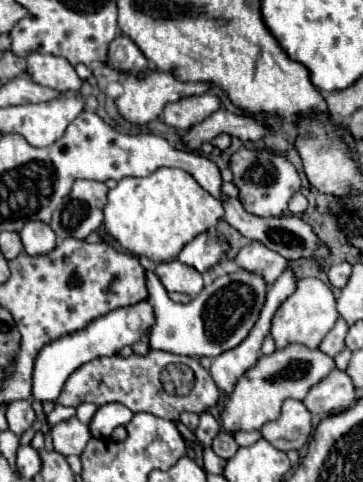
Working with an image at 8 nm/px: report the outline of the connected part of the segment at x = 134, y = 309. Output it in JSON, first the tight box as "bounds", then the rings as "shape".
{"bounds":[32,301,154,401],"shape":[[[140,301],[130,307],[114,309],[106,313],[106,317],[98,317],[86,325],[86,329],[80,329],[78,333],[70,333],[66,337],[60,337],[58,341],[52,341],[50,345],[42,347],[42,351],[36,357],[34,365],[34,385],[32,385],[32,397],[36,401],[56,401],[66,379],[70,373],[74,373],[80,365],[86,361],[92,361],[94,357],[102,355],[116,355],[124,345],[134,345],[144,331],[148,331],[154,323],[152,305],[148,301]]]}

